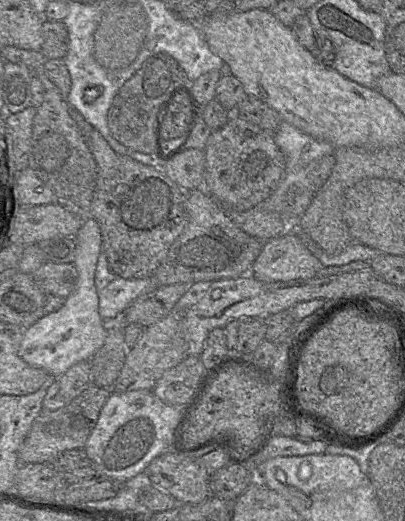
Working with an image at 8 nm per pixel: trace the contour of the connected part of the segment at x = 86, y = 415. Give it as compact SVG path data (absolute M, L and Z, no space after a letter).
M91 385L69 404L54 411L42 410L20 446L18 455L21 464L52 463L66 450L83 449L111 392L112 389Z

